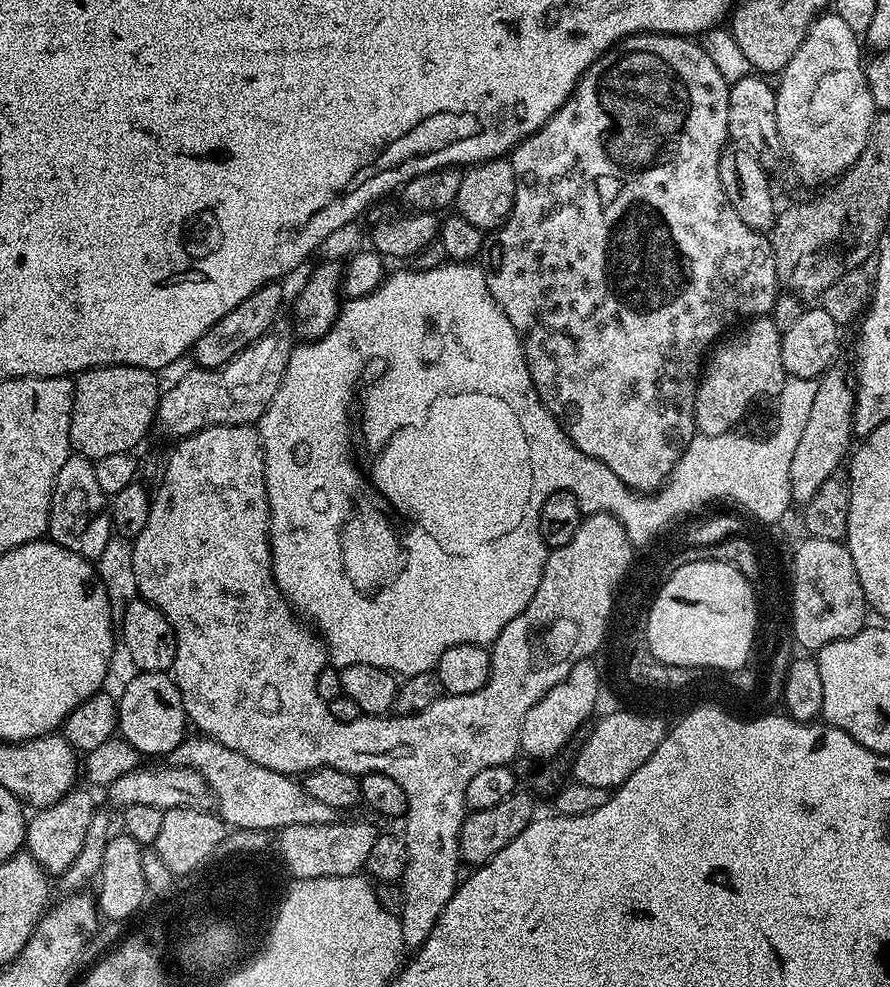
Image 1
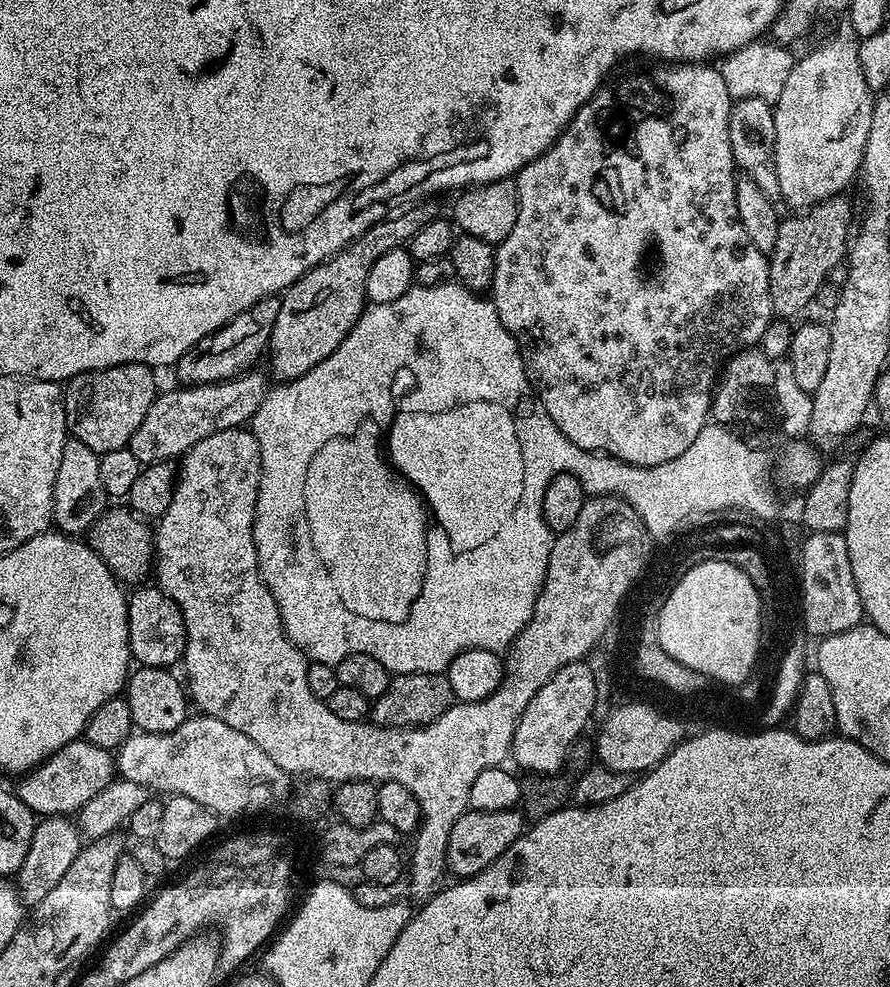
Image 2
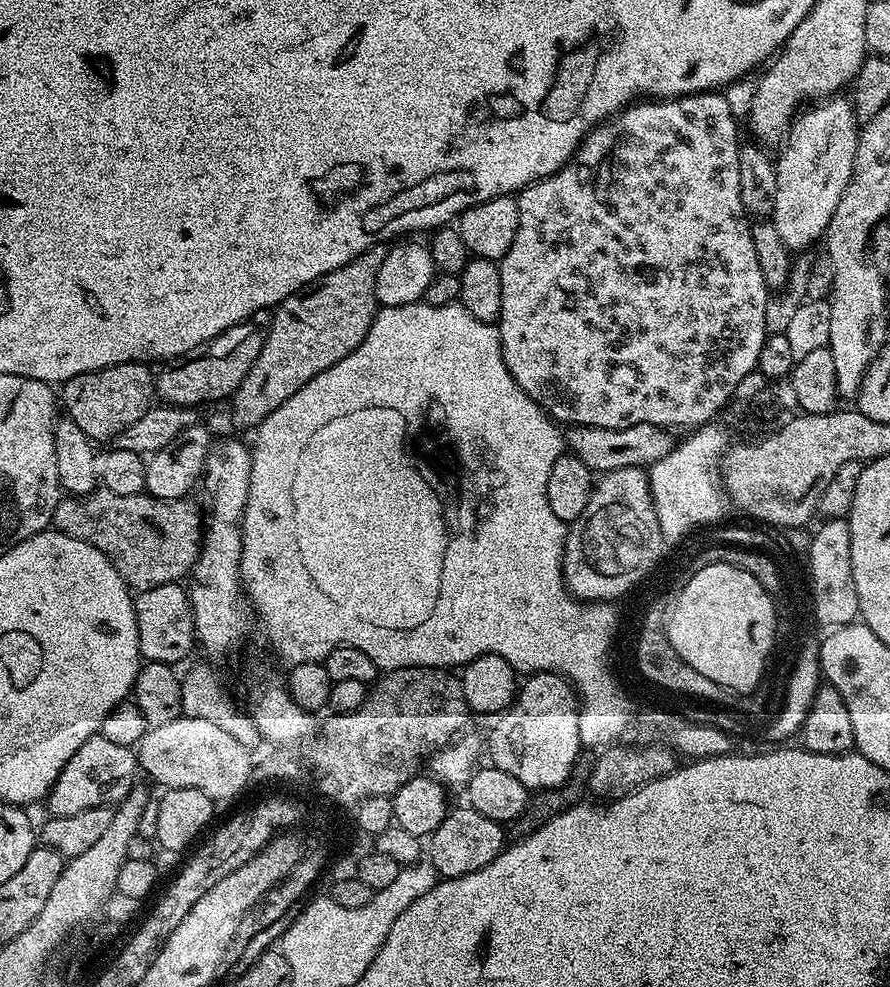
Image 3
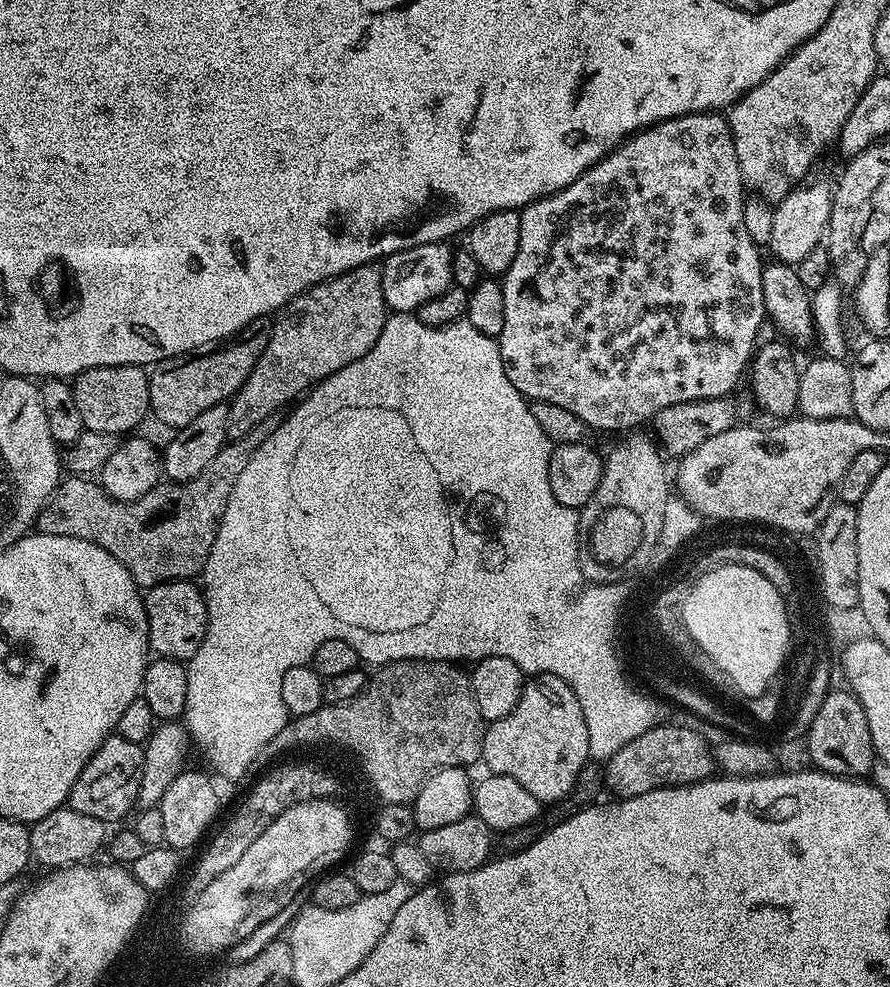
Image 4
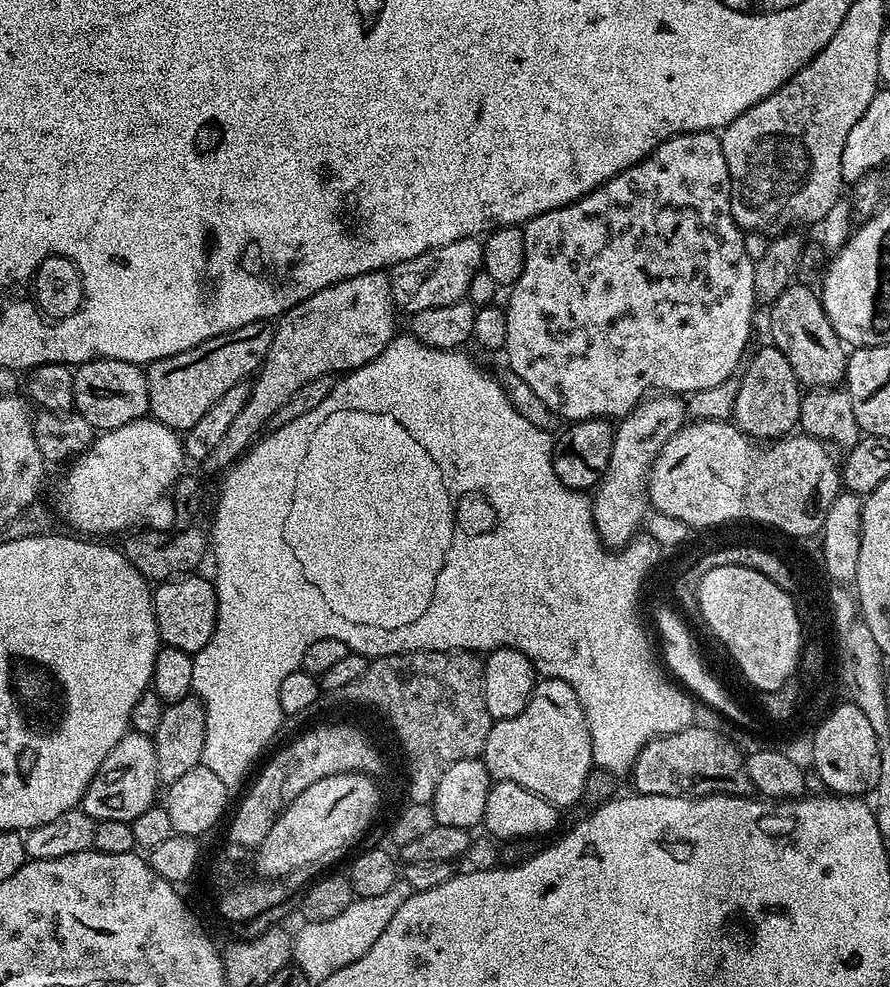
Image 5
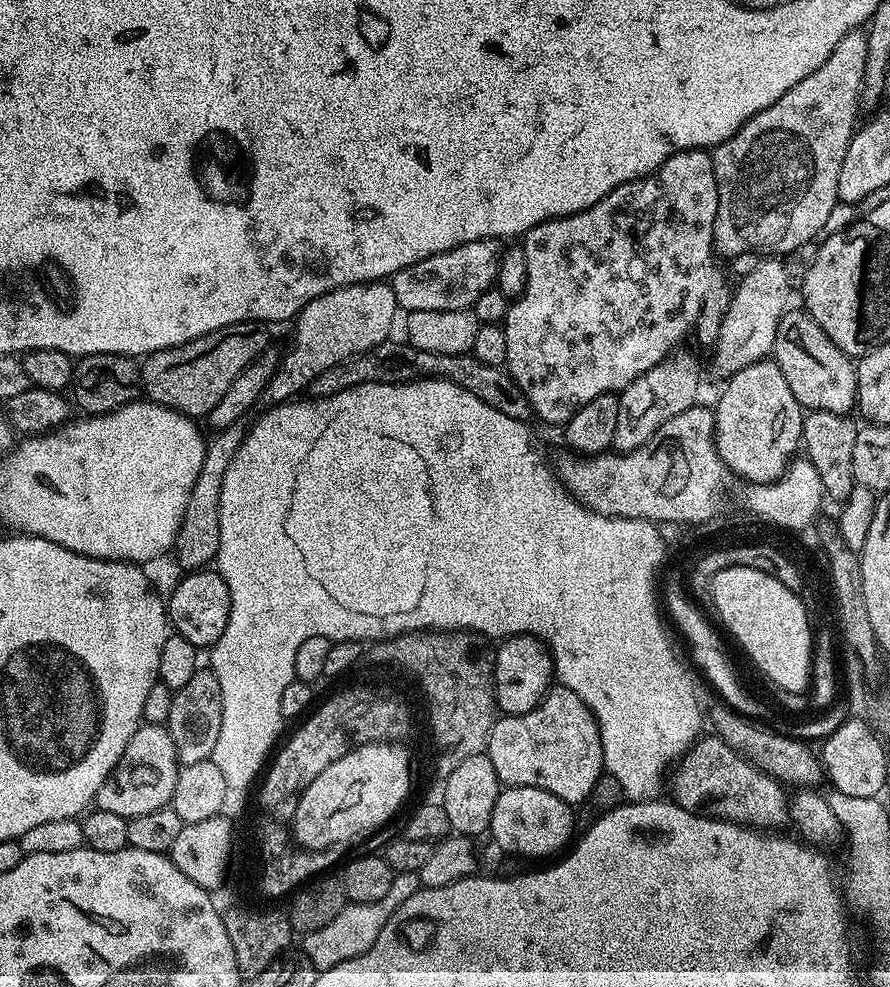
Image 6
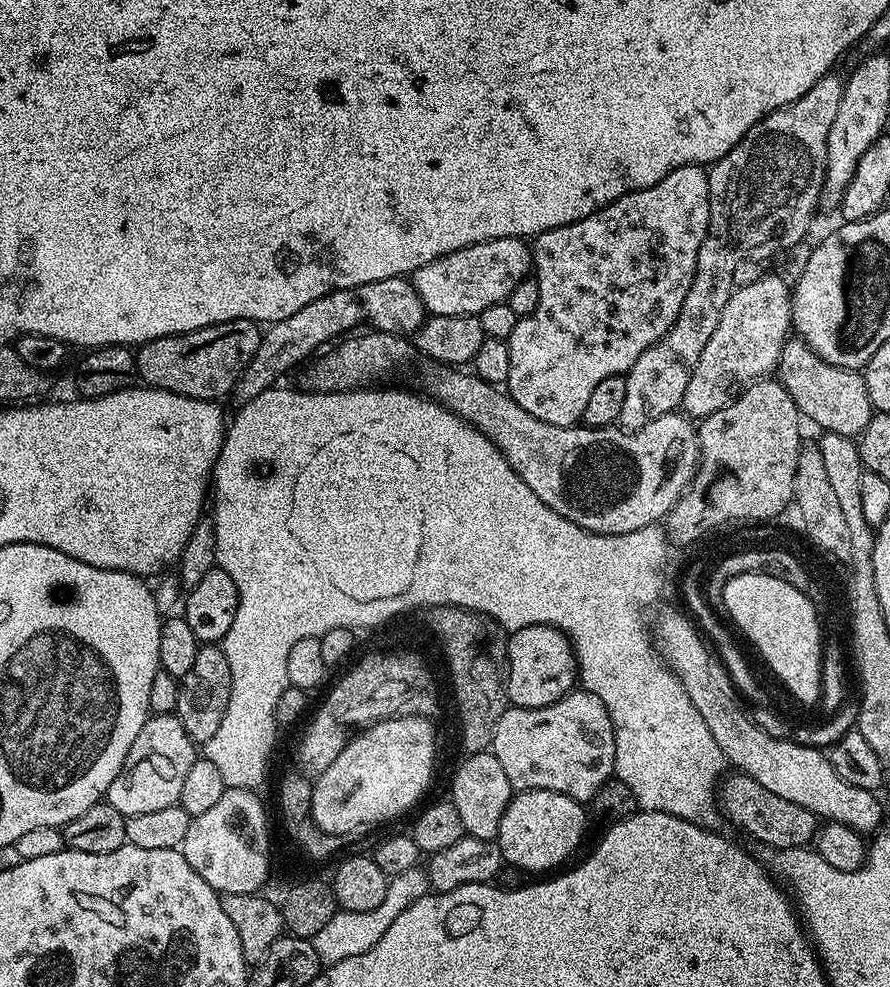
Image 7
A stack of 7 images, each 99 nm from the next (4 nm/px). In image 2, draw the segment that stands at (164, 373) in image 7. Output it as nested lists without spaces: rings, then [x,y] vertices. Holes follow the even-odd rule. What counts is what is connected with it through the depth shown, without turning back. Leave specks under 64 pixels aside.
[[[267,296],[250,309],[250,314],[236,316],[230,323],[212,332],[202,342],[198,342],[182,358],[176,361],[174,371],[181,385],[193,388],[203,384],[217,384],[232,380],[243,372],[257,367],[256,359],[265,355],[268,339],[274,330],[274,318],[278,318],[279,299]]]

